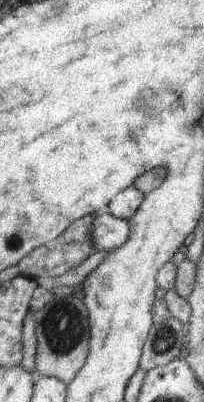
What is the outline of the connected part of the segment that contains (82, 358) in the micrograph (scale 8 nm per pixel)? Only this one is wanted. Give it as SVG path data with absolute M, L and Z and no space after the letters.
M74 294L55 296L35 312L38 352L36 364L39 375L51 376L69 385L83 369L90 354L91 326L88 307Z

